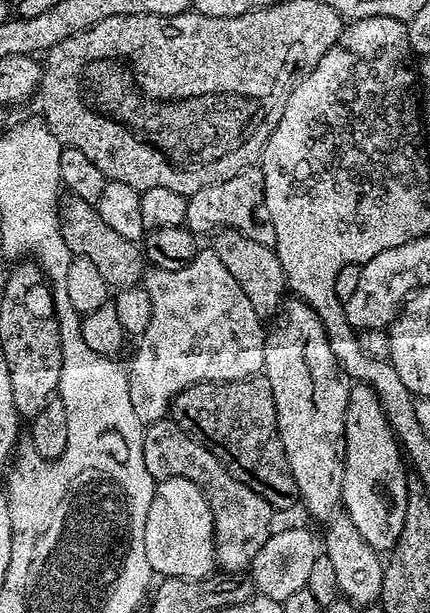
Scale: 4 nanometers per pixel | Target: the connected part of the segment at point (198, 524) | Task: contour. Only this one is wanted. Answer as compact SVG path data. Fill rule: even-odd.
M167 478L157 482L154 500L150 500L150 512L146 512L146 560L150 560L153 575L166 578L207 578L217 569L216 541L214 540L214 516L206 496L185 478Z

